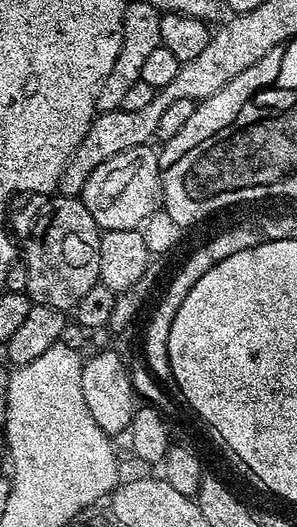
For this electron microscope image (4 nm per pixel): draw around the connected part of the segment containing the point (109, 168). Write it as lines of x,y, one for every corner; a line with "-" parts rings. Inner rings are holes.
151,145
131,147
114,158
107,159
94,168
90,177
83,184
80,199
90,211
91,217
101,228
137,229
144,220
156,210
163,207
164,191
162,190
159,153

